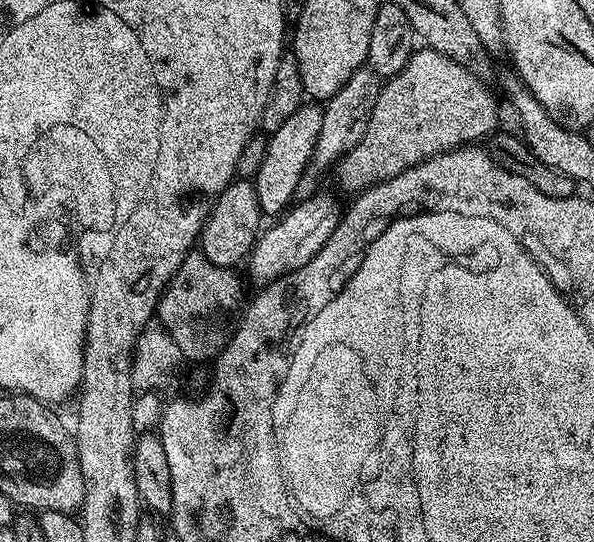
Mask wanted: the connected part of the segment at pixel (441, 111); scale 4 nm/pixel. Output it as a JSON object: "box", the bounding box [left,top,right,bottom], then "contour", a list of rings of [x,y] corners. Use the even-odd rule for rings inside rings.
{"box":[339,47,498,195],"contour":[[[428,47],[418,48],[411,55],[407,67],[403,67],[403,71],[399,71],[382,84],[363,139],[339,162],[341,181],[353,195],[360,194],[439,153],[448,153],[449,150],[466,143],[480,142],[477,141],[480,137],[488,138],[498,128],[496,125],[497,101],[487,90],[486,82],[473,75],[467,67],[452,61],[447,55]]]}

